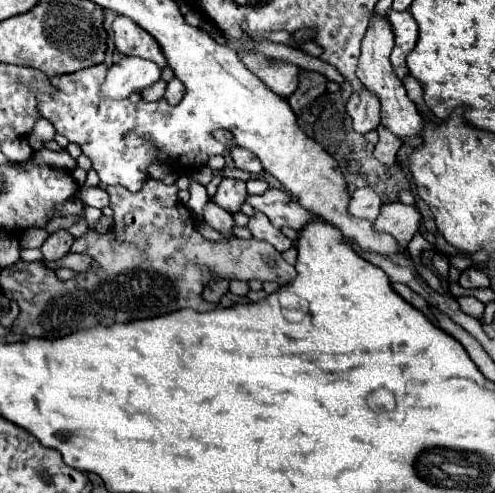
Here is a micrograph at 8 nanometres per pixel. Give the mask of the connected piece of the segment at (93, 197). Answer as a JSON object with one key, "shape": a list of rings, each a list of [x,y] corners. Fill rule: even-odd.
{"shape":[[[82,184],[80,186],[82,190],[82,204],[84,206],[96,206],[96,208],[104,208],[110,204],[110,198],[108,198],[108,192],[104,188],[94,188],[94,186],[88,186],[88,184]]]}

